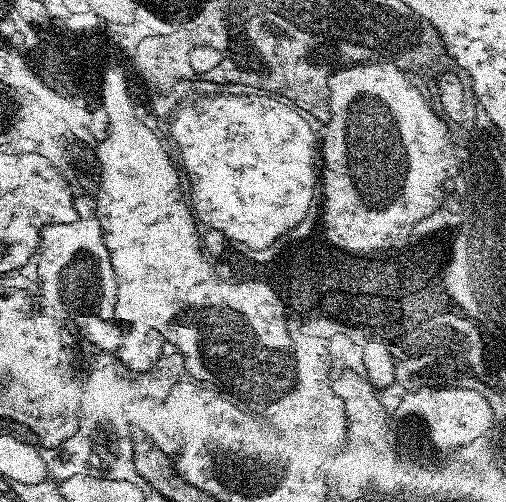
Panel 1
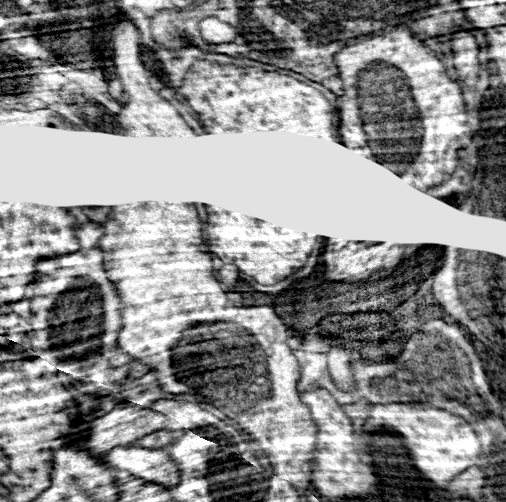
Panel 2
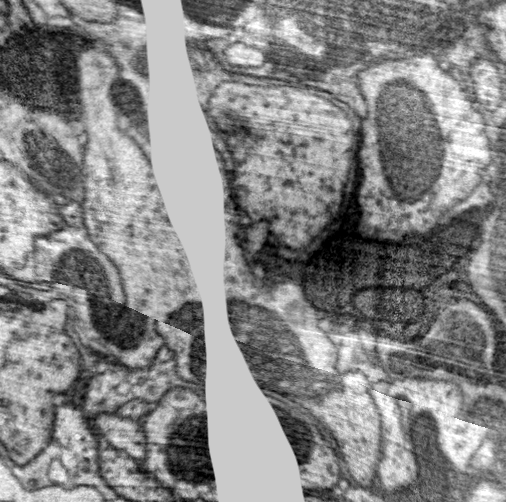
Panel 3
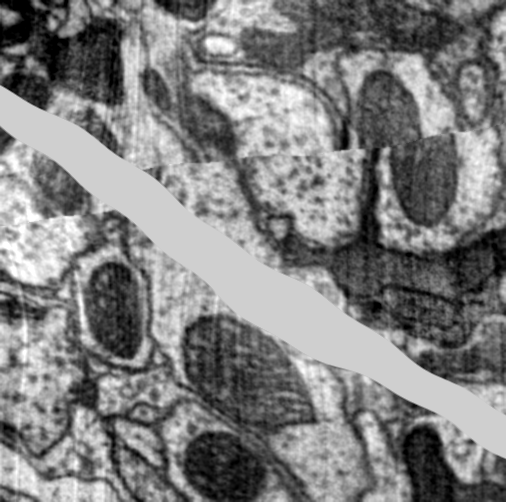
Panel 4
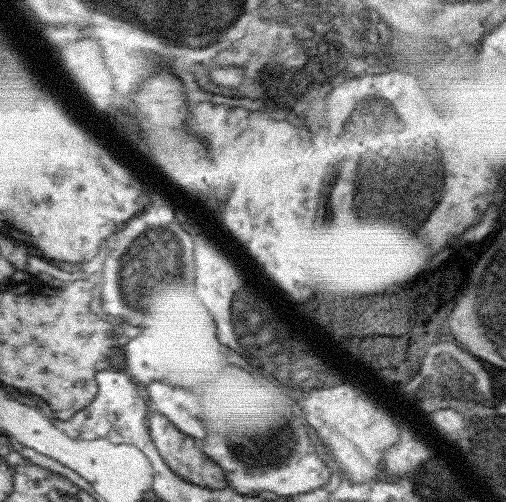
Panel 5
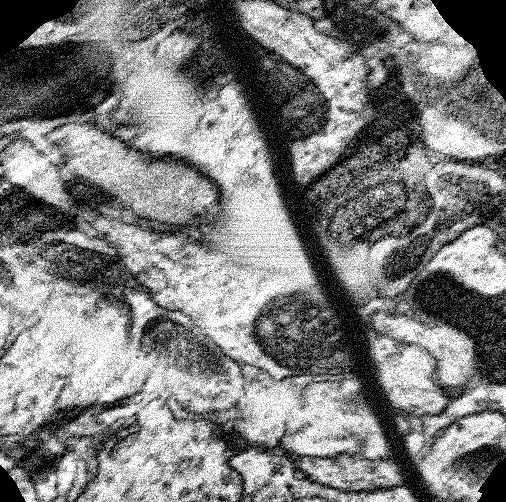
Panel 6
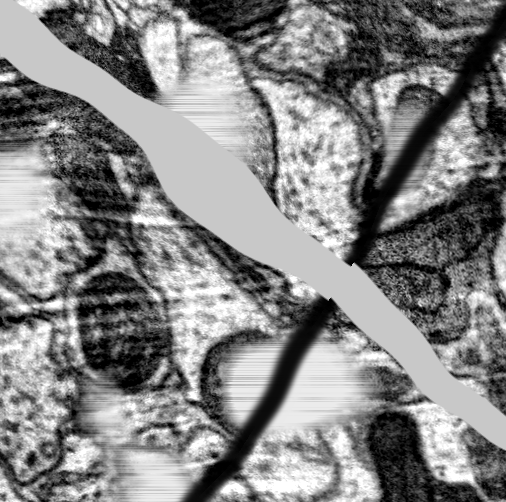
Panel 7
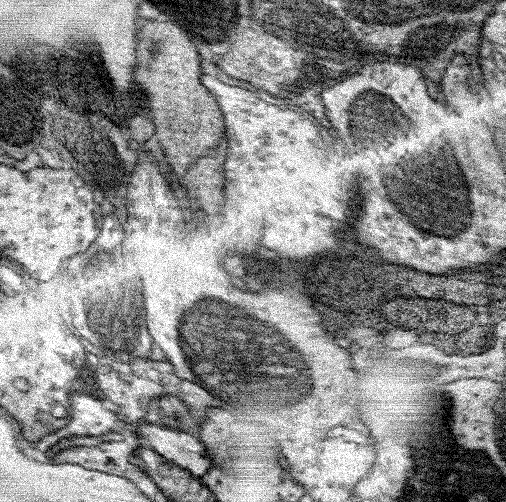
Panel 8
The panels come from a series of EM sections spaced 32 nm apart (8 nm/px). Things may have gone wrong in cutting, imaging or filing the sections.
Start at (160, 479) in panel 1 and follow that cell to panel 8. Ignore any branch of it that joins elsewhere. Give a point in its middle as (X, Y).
(186, 491)

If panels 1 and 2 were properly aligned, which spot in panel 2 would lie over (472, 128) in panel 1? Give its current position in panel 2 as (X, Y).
(485, 93)

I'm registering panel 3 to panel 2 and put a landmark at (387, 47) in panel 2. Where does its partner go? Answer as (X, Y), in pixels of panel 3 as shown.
(412, 72)

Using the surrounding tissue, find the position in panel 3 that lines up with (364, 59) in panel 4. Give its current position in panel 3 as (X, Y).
(380, 69)

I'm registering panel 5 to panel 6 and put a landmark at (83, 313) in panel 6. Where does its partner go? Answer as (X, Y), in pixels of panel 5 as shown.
(106, 170)

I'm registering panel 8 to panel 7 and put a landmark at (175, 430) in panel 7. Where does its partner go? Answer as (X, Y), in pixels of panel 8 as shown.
(183, 408)

